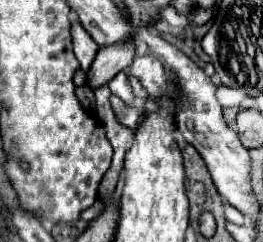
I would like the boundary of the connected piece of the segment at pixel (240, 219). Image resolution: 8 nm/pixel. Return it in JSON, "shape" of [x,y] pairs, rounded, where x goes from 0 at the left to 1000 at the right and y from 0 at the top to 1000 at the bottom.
{"shape":[[[844,818],[844,839],[856,851],[859,905],[901,930],[920,930],[928,921],[928,888],[882,847],[875,847],[859,822]]]}

